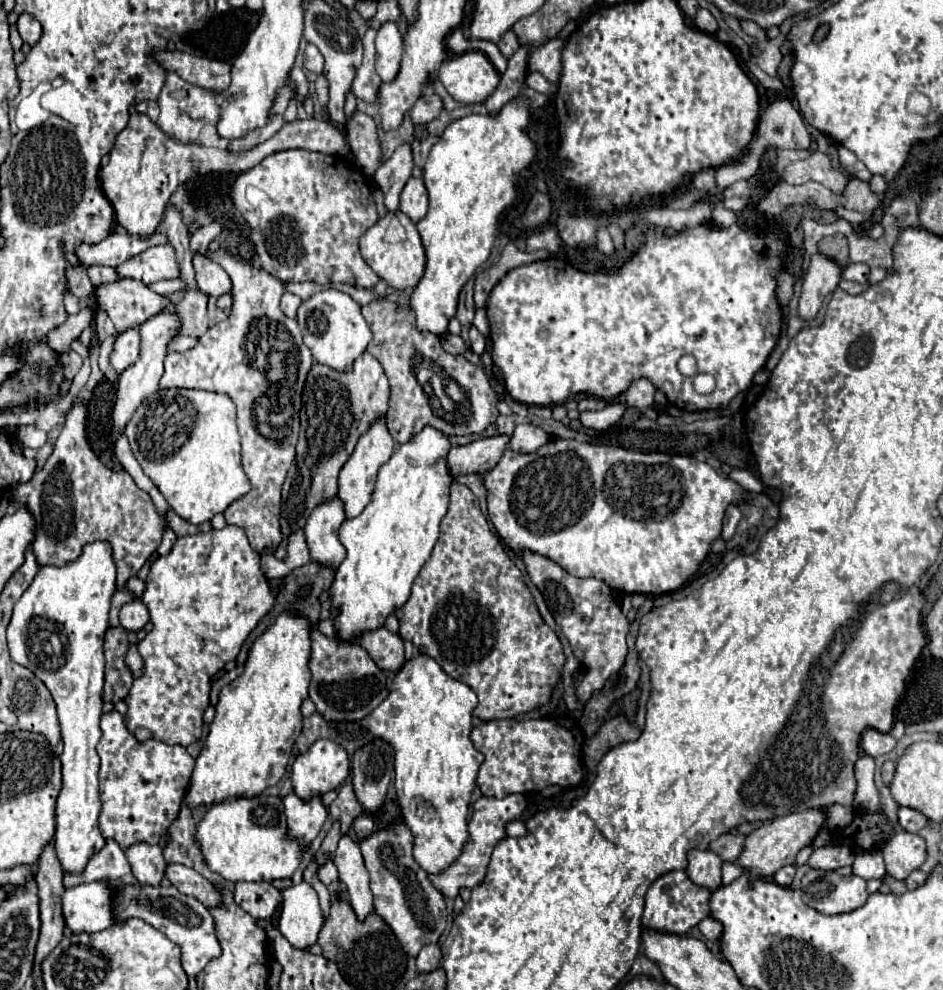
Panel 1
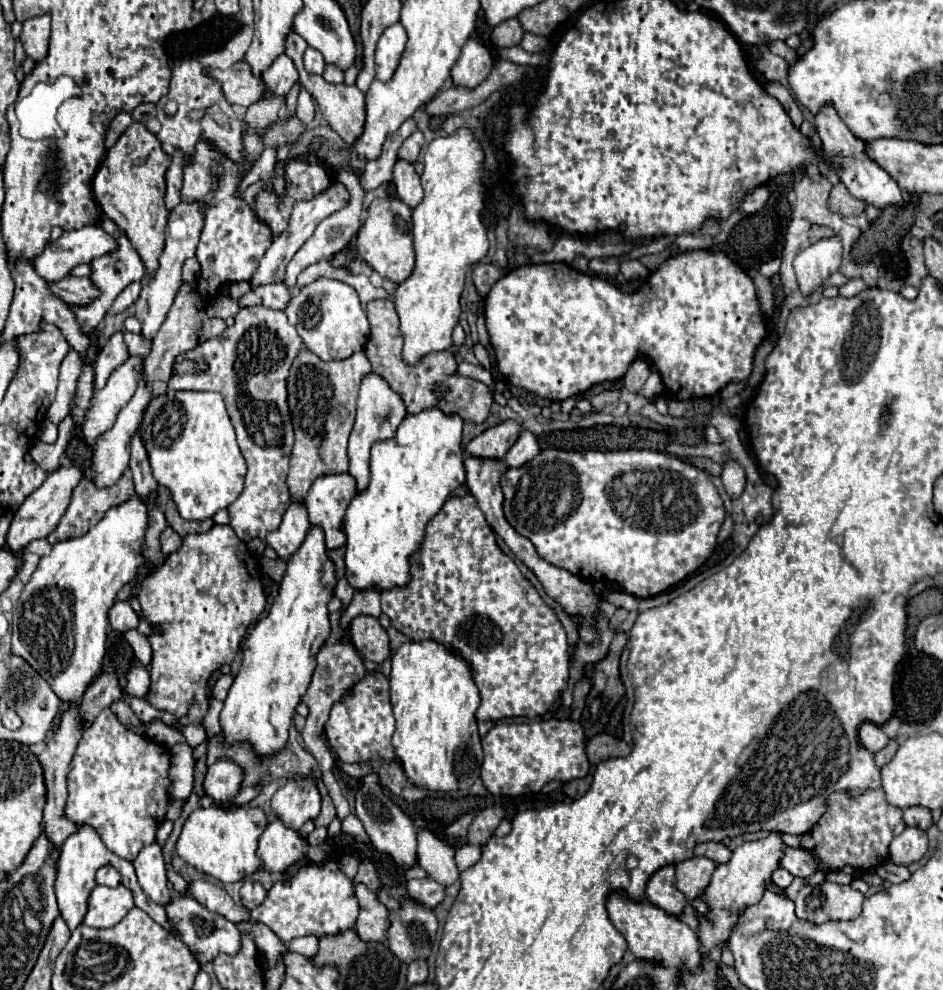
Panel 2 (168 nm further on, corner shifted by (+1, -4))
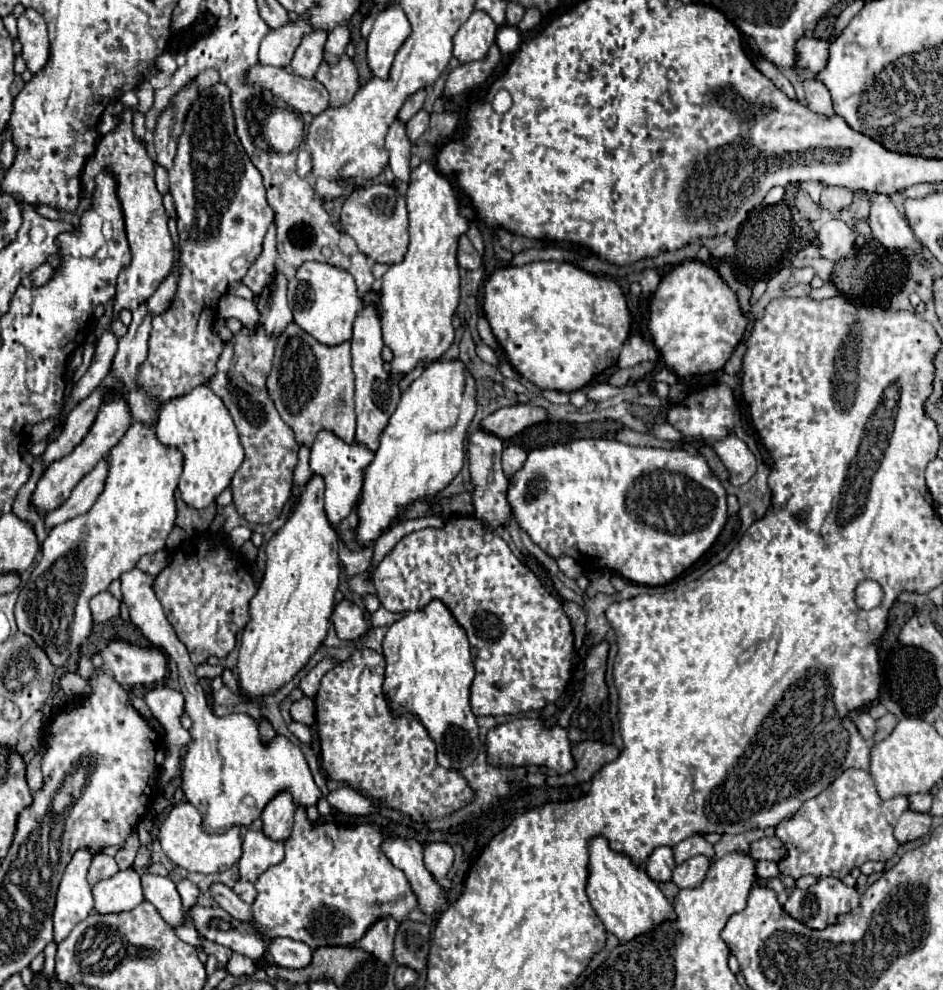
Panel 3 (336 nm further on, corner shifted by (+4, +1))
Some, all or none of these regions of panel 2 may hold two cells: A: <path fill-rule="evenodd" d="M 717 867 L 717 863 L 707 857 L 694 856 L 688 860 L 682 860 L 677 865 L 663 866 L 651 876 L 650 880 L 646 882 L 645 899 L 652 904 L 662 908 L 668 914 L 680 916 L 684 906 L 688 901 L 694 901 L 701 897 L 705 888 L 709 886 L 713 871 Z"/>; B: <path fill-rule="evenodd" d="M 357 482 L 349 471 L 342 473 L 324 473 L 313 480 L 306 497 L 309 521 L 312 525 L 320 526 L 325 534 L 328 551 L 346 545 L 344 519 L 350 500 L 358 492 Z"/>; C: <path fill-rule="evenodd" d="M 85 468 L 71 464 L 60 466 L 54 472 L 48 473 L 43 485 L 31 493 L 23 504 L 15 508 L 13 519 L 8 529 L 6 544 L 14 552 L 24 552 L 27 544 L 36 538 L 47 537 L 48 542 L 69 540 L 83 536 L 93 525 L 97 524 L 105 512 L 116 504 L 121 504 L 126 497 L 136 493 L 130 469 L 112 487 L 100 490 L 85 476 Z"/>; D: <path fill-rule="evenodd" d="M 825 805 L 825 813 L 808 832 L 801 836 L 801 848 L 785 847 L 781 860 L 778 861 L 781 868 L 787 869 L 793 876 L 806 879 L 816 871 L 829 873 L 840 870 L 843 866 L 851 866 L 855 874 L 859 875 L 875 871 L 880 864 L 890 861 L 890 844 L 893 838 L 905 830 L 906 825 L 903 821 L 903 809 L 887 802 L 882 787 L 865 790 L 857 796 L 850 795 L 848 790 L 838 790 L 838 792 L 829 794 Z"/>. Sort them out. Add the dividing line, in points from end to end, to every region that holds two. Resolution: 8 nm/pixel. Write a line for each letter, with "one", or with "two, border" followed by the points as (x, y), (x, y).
A: two, border (675, 865), (676, 888), (688, 900)
B: one
C: two, border (84, 475), (72, 489), (70, 501), (59, 522), (48, 537)
D: two, border (800, 848), (808, 851), (817, 861), (816, 870)

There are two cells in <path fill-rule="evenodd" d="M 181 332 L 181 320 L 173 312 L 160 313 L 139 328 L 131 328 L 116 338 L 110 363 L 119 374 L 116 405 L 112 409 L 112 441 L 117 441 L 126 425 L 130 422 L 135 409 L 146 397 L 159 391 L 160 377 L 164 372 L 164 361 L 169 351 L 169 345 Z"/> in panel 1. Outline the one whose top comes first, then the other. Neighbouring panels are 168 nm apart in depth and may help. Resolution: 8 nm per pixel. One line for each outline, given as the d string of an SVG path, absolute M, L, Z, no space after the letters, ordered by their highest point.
M173 312L160 313L146 323L139 326L141 337L141 355L136 364L127 368L119 375L119 387L117 387L116 405L112 409L112 441L117 441L126 425L130 422L135 409L146 397L159 391L160 377L164 372L164 361L169 351L169 345L174 338L179 337L181 332L181 320L178 314Z
M131 328L116 338L110 363L117 374L136 364L141 355L141 337L139 328Z

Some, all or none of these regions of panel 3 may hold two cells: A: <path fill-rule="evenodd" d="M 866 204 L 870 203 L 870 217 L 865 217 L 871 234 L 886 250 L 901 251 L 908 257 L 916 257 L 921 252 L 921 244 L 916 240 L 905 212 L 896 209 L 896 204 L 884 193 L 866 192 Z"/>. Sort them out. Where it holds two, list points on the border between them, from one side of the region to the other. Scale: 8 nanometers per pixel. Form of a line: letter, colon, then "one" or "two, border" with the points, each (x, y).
A: one

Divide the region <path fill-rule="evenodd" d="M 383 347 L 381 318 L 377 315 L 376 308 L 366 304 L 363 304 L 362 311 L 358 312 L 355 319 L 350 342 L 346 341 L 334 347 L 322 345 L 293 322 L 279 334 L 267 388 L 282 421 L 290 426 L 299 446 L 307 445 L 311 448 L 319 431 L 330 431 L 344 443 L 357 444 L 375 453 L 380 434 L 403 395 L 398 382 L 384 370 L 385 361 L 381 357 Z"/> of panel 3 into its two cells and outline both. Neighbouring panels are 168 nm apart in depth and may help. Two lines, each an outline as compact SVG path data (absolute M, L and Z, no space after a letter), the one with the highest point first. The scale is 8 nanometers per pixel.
M363 304L353 326L351 344L352 371L355 378L355 415L357 417L356 432L353 444L363 446L372 453L378 449L382 430L386 427L390 416L396 411L398 402L403 395L398 382L384 370L381 352L384 347L381 331L381 318L377 309Z
M290 322L278 336L278 346L274 354L267 388L282 421L290 426L299 446L311 448L319 431L330 431L344 443L353 444L356 432L355 378L352 371L351 344L346 341L328 347L305 333L296 323Z

